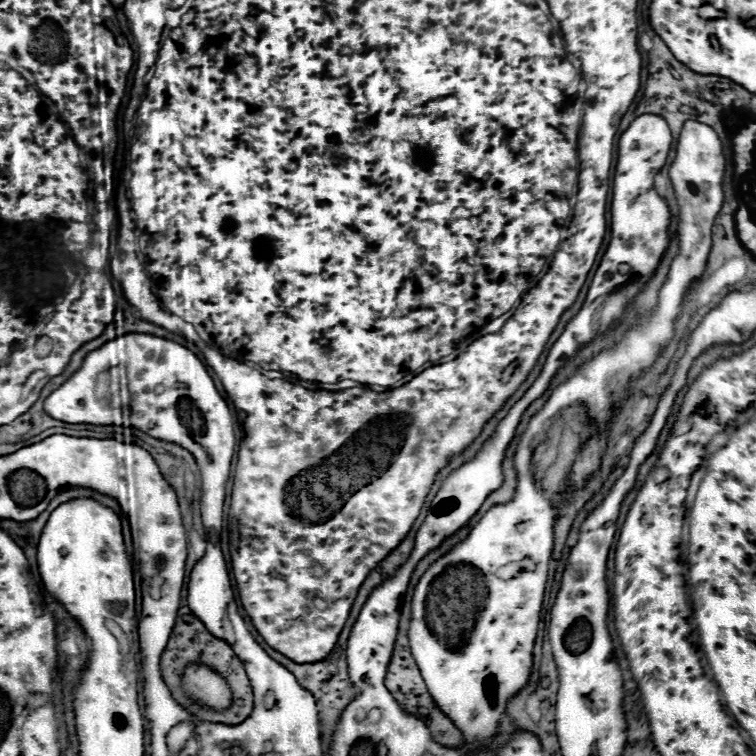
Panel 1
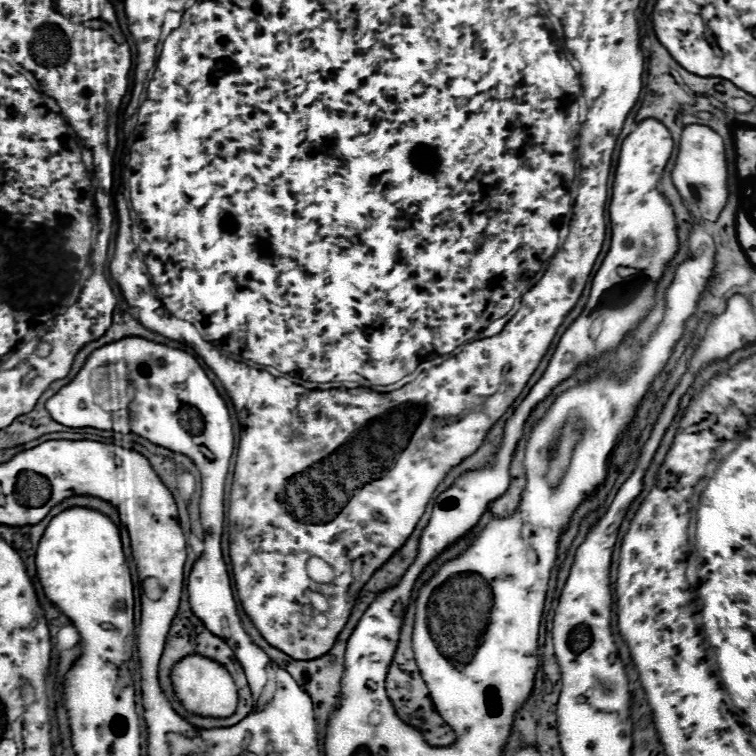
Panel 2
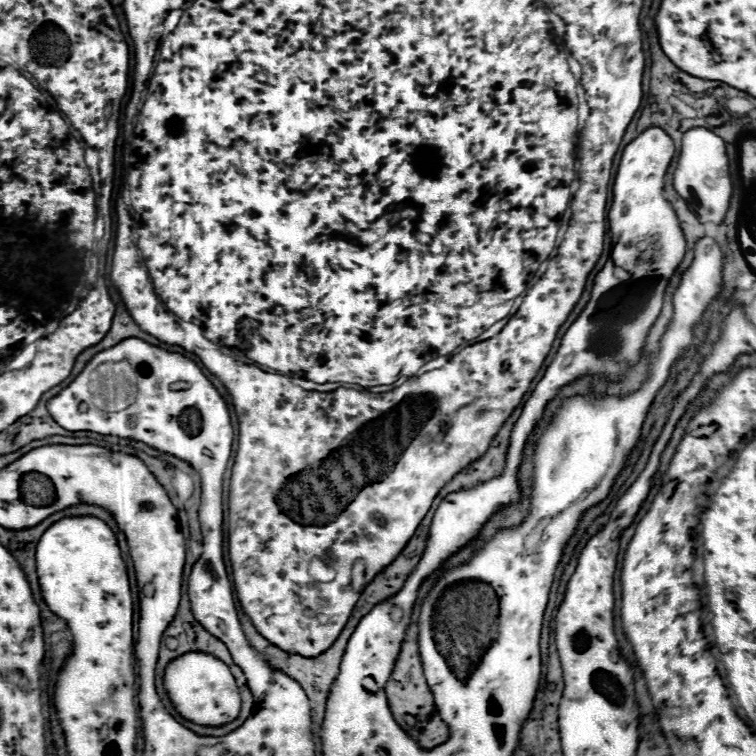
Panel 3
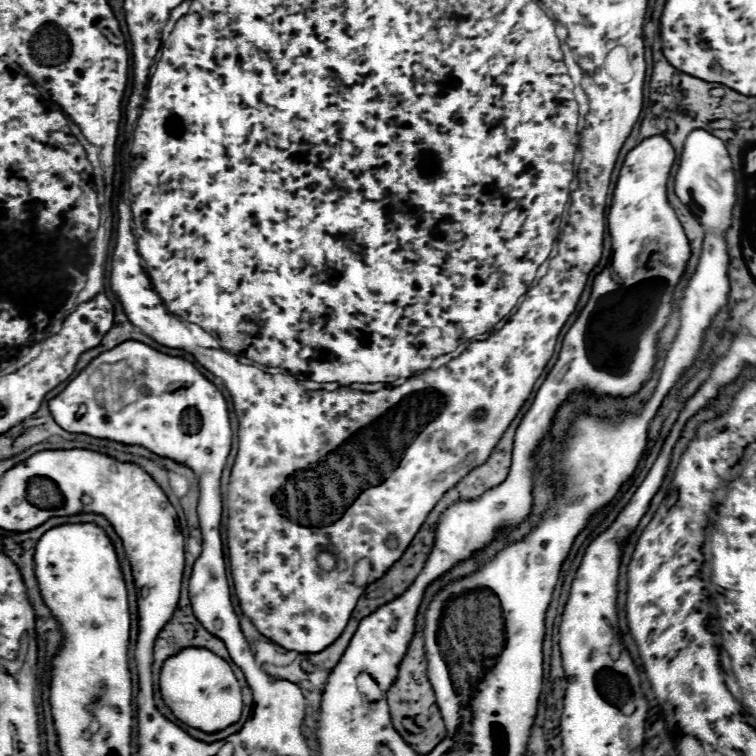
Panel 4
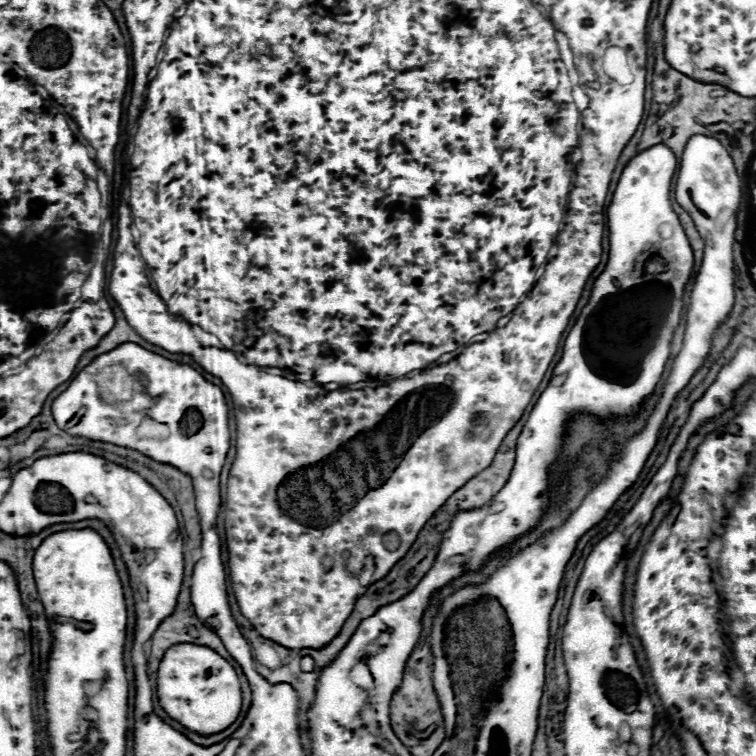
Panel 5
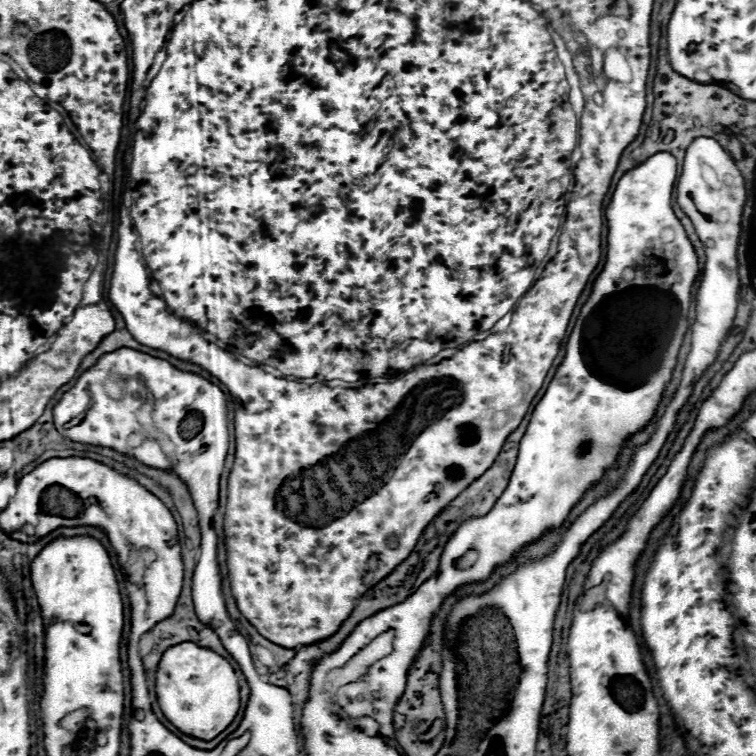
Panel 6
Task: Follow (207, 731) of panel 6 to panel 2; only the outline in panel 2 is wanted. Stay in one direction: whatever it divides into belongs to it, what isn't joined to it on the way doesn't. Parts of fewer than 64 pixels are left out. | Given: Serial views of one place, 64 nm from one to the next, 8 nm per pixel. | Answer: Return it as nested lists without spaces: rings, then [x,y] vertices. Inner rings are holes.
[[[188,656],[186,660],[182,660],[182,664],[176,664],[172,686],[182,706],[188,712],[194,712],[200,716],[214,716],[214,718],[230,716],[234,714],[234,708],[238,704],[238,694],[234,690],[234,682],[230,680],[228,672],[220,664],[214,664],[204,656]]]

